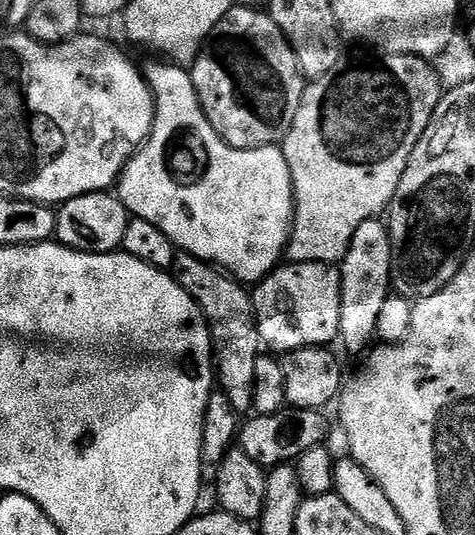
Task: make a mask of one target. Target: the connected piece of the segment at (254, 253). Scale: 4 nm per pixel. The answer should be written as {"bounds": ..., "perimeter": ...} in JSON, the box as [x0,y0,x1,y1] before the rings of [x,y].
{"bounds":[120,64,292,284],"perimeter":[[[180,64],[160,65],[164,66],[146,70],[152,99],[156,101],[156,115],[150,136],[120,174],[120,202],[131,217],[150,220],[154,228],[162,228],[177,251],[222,268],[241,284],[258,283],[281,265],[292,236],[292,177],[284,151],[274,145],[245,152],[226,144],[210,124],[198,100],[191,73]]]}

